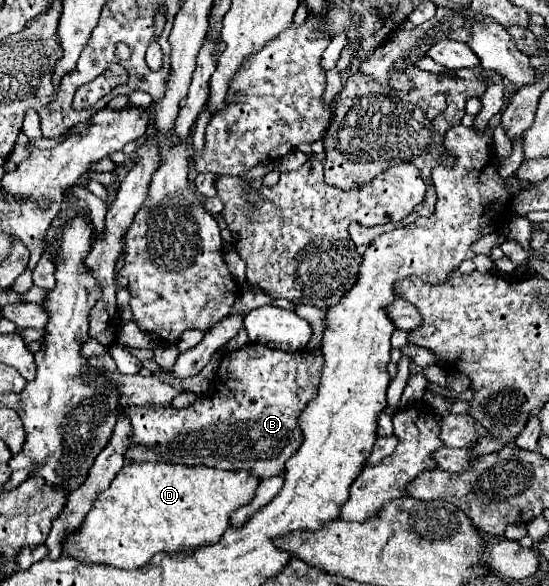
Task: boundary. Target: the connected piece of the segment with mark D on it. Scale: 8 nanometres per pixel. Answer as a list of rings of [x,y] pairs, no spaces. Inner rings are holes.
[[[130,462],[116,474],[112,484],[100,494],[100,498],[94,500],[92,510],[86,514],[80,528],[66,536],[62,550],[82,564],[110,564],[116,568],[132,570],[150,562],[150,558],[158,552],[184,552],[190,548],[216,544],[230,524],[230,514],[254,498],[258,484],[260,480],[250,476],[246,470]]]

